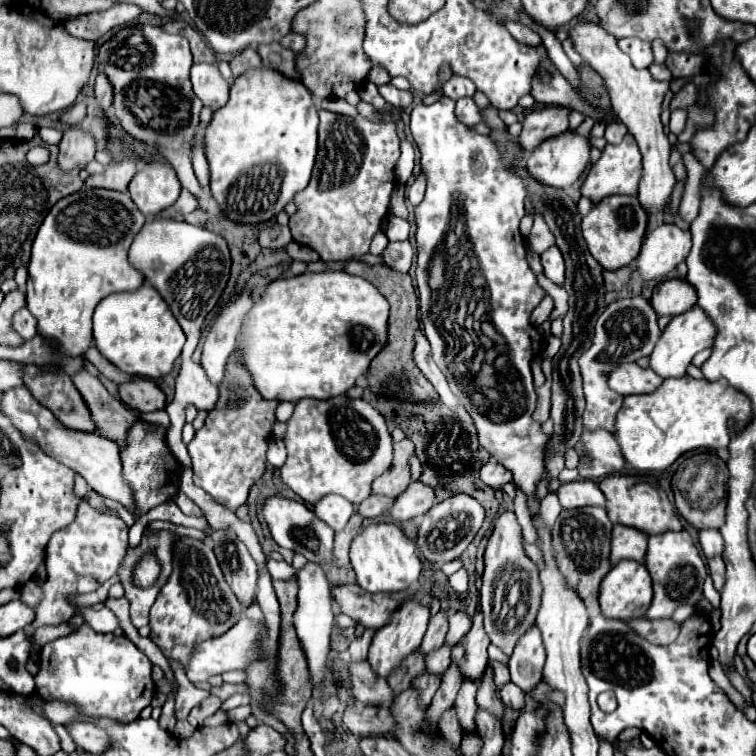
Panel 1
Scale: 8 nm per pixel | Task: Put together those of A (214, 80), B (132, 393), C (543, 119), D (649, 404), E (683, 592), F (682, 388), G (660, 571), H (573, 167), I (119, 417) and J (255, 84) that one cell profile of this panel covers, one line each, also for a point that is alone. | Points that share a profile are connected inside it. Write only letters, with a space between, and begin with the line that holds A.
A
B
C
D F
E G
H
I
J

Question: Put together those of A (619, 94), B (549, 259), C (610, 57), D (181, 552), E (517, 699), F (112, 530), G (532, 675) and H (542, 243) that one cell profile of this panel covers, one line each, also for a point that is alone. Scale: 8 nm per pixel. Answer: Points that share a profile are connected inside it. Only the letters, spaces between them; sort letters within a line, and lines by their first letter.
A C
B
D
E
F
G
H

